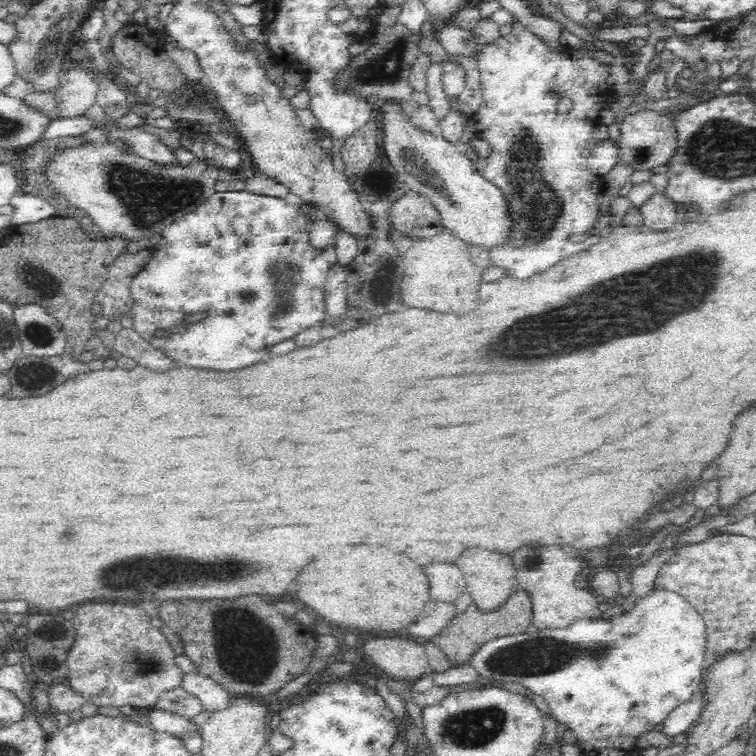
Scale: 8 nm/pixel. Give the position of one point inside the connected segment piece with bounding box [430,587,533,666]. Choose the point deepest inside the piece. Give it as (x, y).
(467, 631)

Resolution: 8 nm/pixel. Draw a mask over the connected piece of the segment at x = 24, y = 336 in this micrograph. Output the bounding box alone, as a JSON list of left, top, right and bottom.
[14,304,66,356]

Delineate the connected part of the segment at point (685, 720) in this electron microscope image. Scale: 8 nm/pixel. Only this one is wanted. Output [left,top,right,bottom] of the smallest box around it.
[661,689,705,737]

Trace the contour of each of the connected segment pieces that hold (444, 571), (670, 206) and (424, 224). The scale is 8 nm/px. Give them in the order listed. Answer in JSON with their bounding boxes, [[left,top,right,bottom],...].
[[426,564,465,602],[640,193,680,231],[390,190,444,239]]

